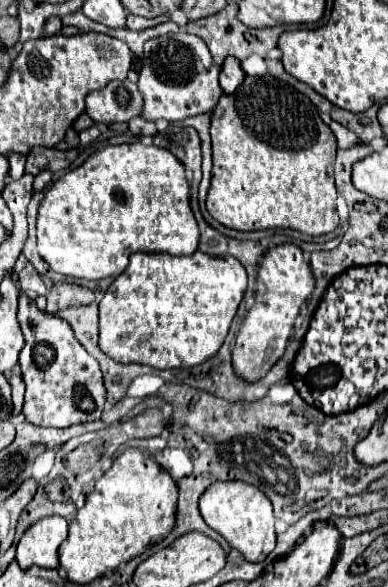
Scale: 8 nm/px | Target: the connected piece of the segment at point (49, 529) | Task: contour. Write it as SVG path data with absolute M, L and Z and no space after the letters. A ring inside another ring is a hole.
M51 516L35 522L17 546L17 562L23 570L31 566L57 568L57 548L67 538L67 522L61 516Z

